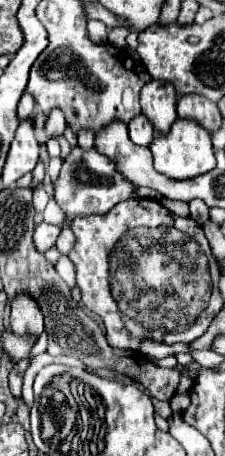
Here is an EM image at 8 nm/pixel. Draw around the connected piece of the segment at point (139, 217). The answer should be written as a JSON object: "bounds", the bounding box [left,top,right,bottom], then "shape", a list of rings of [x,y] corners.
{"bounds":[70,199,174,351],"shape":[[[130,199],[124,203],[118,203],[114,209],[110,209],[106,215],[90,215],[90,217],[78,217],[72,223],[72,231],[76,235],[76,245],[70,251],[70,261],[76,267],[76,285],[82,295],[82,305],[100,315],[104,325],[106,325],[106,339],[112,347],[123,350],[137,351],[140,348],[140,341],[151,337],[142,325],[136,323],[134,319],[126,319],[118,307],[114,307],[114,297],[110,293],[110,251],[114,249],[114,235],[124,235],[126,231],[134,227],[172,227],[174,225],[174,215],[160,205],[156,199]]]}

